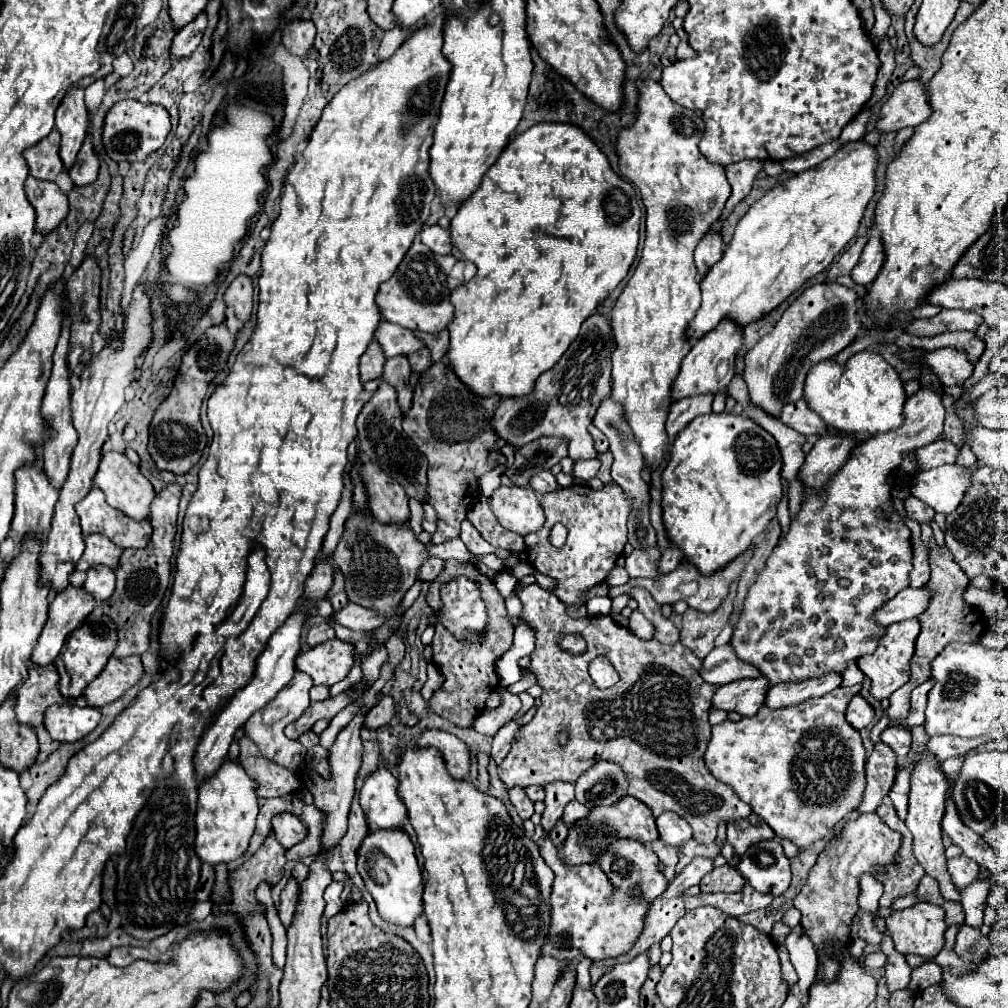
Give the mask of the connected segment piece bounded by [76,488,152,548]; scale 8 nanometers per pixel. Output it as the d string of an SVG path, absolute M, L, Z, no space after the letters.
M92 488L76 506L84 534L102 534L118 548L144 548L152 536L148 520L134 520L120 510L108 506L104 494Z

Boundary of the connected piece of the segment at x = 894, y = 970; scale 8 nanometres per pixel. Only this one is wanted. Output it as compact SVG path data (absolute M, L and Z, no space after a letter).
M887 929L883 932L880 948L887 956L885 977L888 990L894 992L894 990L906 988L908 982L910 982L910 972L912 972L912 968L908 966L904 955L894 949L894 943Z

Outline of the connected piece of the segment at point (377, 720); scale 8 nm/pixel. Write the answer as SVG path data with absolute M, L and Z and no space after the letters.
M384 696L378 706L374 706L366 715L365 725L368 729L375 729L378 726L386 726L396 710L396 702L390 696Z

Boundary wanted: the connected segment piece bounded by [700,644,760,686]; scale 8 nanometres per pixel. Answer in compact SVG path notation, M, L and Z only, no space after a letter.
M726 644L726 646L714 648L704 658L700 676L708 684L724 686L724 684L730 684L730 682L742 680L742 678L760 678L760 672L754 666L738 660L736 654L732 652L732 648Z

